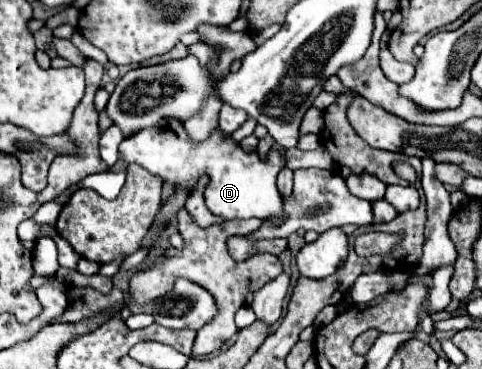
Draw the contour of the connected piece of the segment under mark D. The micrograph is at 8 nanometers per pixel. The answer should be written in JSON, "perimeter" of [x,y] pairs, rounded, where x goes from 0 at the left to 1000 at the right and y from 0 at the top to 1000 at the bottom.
{"perimeter":[[[340,317],[320,344],[295,350],[282,366],[274,366],[249,388],[245,420],[257,436],[249,463],[185,474],[156,507],[133,515],[112,545],[133,556],[143,534],[168,509],[199,512],[212,534],[232,539],[247,528],[259,496],[266,447],[282,442],[282,447],[299,453],[303,463],[311,463],[315,474],[332,480],[340,496],[353,496],[357,507],[373,507],[390,528],[407,512],[411,480],[432,474],[436,496],[423,512],[423,550],[440,583],[456,583],[465,593],[531,588],[539,599],[560,599],[573,615],[585,599],[593,599],[593,588],[598,588],[589,577],[585,528],[573,507],[573,480],[589,453],[589,415],[593,415],[593,404],[585,393],[568,388],[560,398],[560,409],[552,415],[552,431],[539,431],[539,420],[531,409],[510,415],[494,382],[477,377],[456,350],[444,350],[427,382],[402,388],[390,371],[382,333],[373,322]]]}

